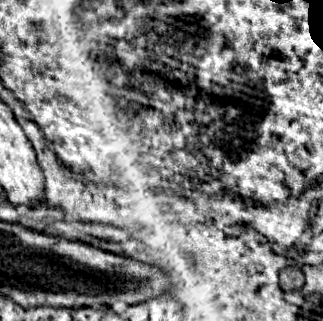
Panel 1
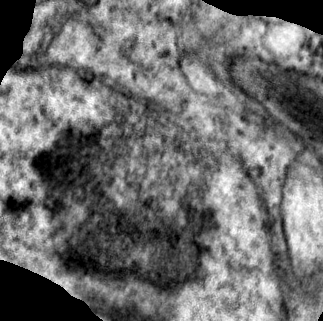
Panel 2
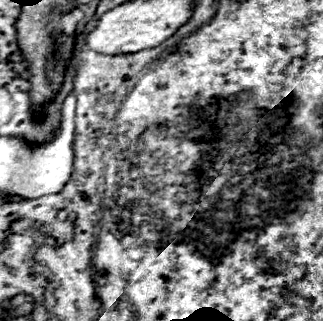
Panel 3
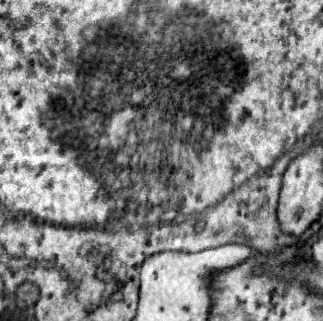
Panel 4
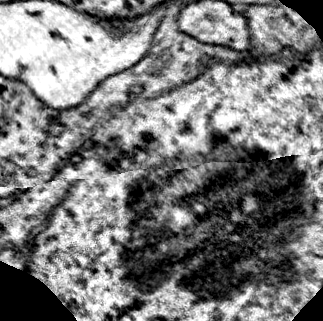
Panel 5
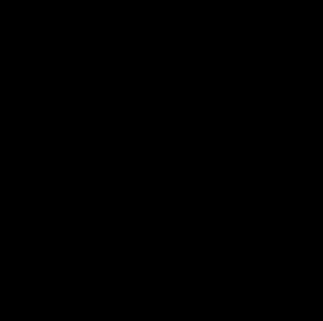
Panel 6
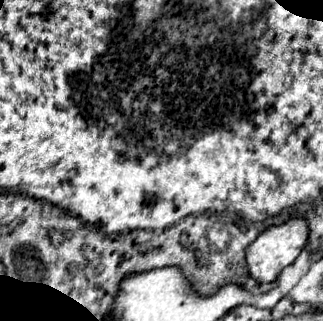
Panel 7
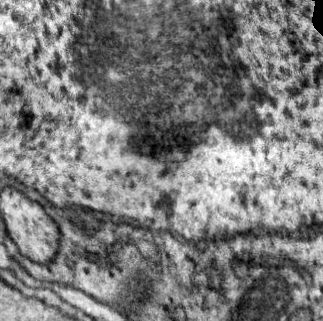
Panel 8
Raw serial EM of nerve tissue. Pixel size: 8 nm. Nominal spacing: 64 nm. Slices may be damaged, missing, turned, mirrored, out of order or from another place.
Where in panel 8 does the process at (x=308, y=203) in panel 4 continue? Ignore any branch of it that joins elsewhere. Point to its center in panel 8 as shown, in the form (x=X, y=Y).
(x=35, y=234)

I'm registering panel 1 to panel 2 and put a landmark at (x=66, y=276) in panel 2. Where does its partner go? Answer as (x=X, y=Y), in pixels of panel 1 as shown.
(x=196, y=5)

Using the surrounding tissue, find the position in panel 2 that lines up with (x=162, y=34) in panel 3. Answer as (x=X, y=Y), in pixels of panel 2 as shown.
(x=287, y=221)

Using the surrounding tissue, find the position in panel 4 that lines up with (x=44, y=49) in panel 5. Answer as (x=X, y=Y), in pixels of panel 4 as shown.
(x=170, y=308)

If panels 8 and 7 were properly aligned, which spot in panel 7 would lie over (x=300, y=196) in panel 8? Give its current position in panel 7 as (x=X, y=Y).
(x=23, y=163)

